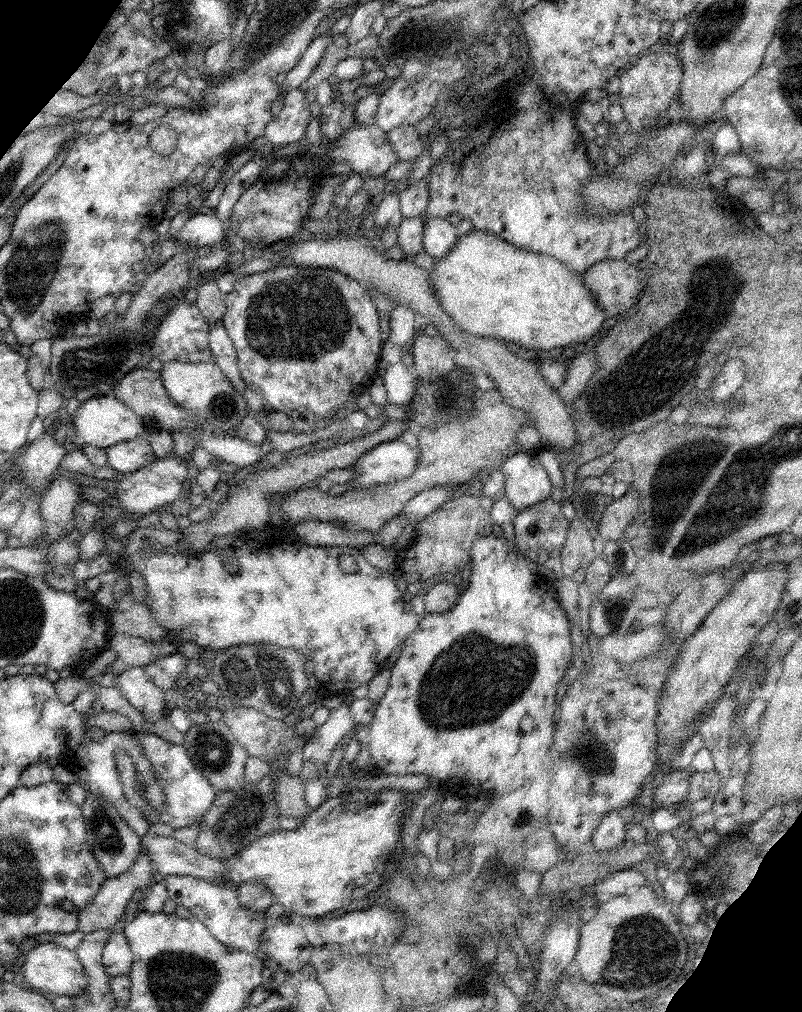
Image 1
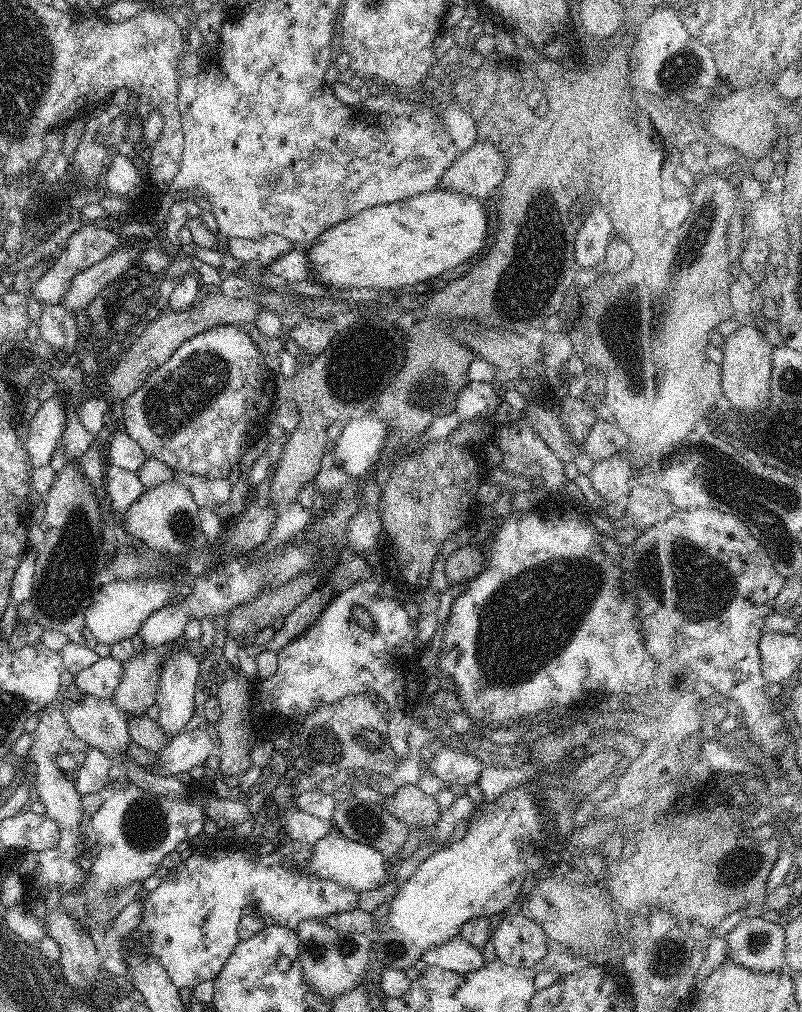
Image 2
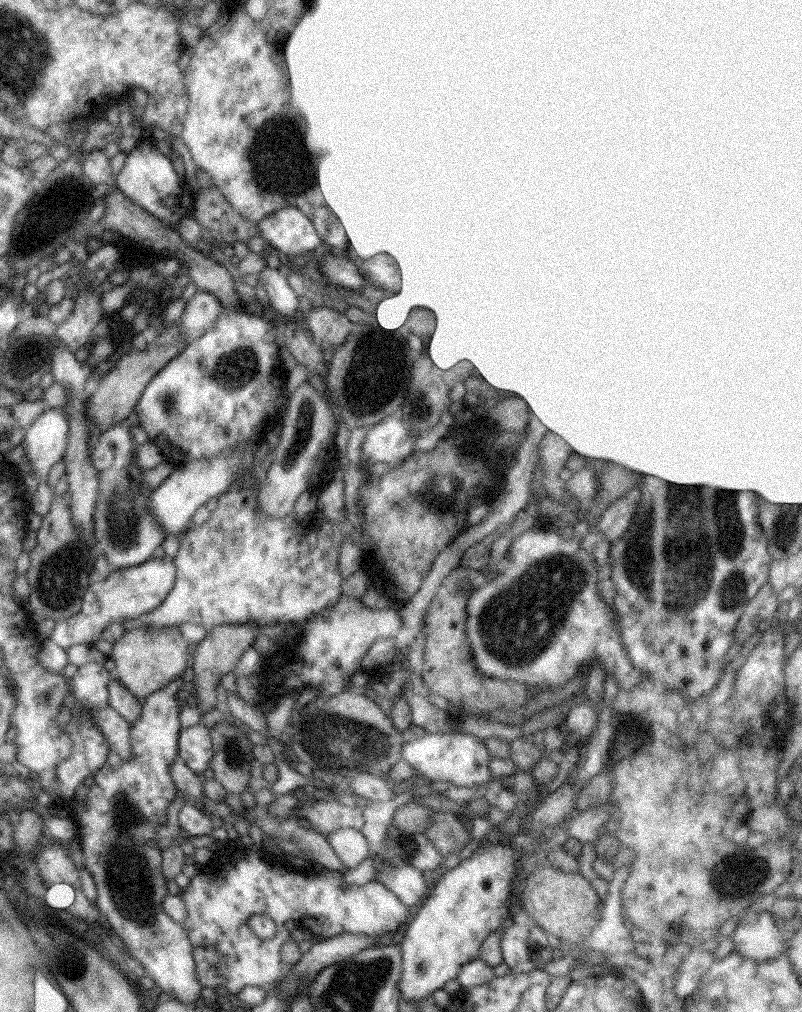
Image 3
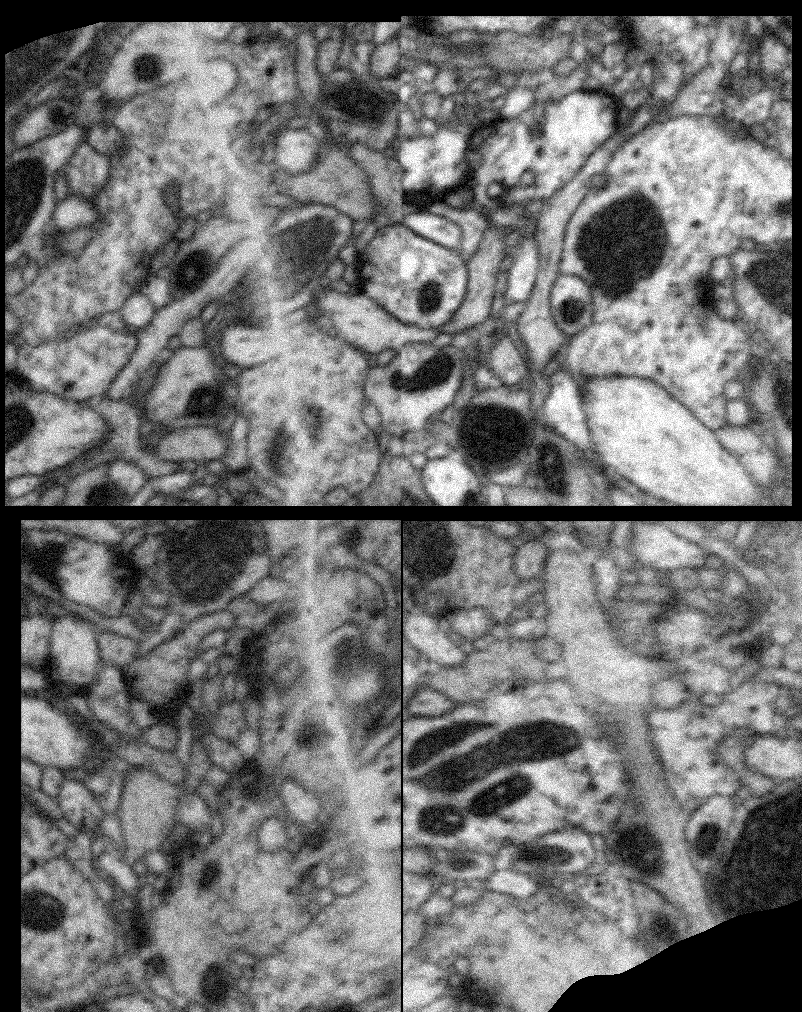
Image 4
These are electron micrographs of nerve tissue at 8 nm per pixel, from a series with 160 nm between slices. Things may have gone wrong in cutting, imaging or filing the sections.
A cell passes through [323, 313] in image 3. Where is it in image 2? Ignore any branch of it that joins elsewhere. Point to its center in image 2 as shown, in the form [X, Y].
[313, 337]

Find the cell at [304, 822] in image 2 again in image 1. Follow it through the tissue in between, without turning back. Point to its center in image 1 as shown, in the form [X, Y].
[143, 694]

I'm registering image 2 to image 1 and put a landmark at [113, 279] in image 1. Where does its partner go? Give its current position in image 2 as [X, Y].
[31, 488]

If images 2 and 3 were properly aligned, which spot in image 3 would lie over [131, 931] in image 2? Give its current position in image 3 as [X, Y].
[155, 927]

